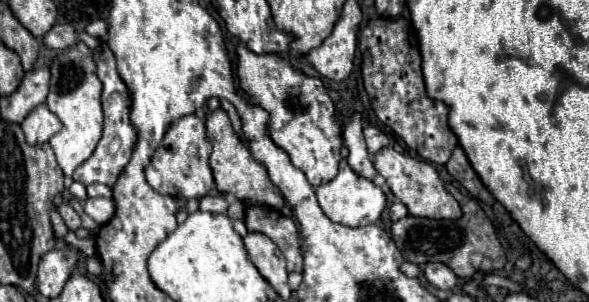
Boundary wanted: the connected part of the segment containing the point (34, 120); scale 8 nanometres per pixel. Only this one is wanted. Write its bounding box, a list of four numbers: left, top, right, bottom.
[21,103,61,145]

